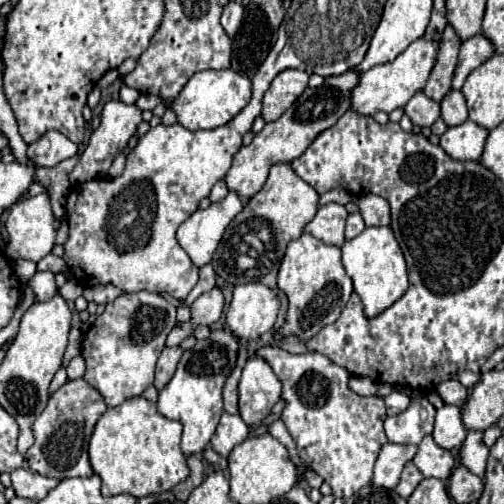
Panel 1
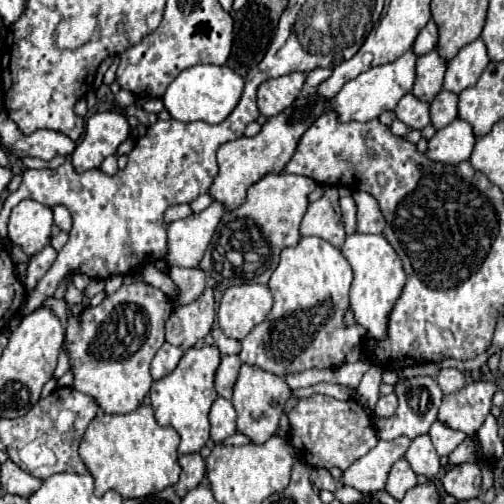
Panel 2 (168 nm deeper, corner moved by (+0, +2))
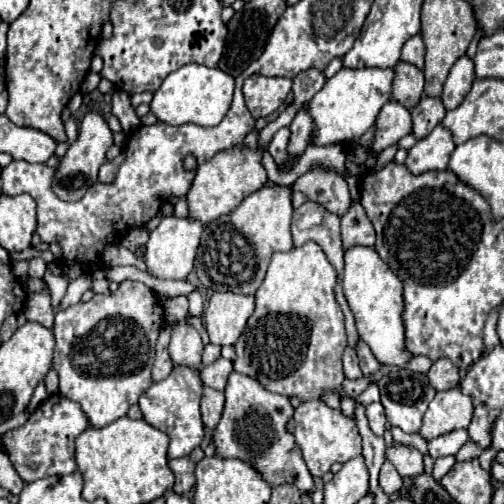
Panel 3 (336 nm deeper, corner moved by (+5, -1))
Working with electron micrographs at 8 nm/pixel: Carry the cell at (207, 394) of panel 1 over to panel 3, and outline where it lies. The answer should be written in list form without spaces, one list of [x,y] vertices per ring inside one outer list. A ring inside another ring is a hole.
[[[176,366],[168,378],[154,382],[148,390],[140,396],[140,410],[144,414],[144,420],[166,432],[170,436],[170,458],[184,458],[188,456],[196,446],[200,446],[204,438],[204,424],[201,419],[200,400],[202,400],[204,384],[200,380],[200,370],[192,366]]]

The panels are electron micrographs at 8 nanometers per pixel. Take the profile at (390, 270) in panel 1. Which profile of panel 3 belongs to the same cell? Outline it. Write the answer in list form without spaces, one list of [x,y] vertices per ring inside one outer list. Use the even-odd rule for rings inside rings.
[[[352,246],[344,252],[344,272],[342,272],[342,290],[348,300],[348,306],[356,318],[356,328],[360,338],[370,346],[372,354],[380,364],[402,366],[412,354],[404,348],[404,328],[402,328],[402,282],[390,270],[390,266],[378,256],[374,248]]]

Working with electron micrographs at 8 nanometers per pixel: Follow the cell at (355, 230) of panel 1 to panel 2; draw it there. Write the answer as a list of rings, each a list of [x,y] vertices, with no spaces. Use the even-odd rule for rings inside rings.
[[[351,195],[339,197],[339,207],[341,207],[341,213],[343,213],[345,231],[347,231],[347,235],[353,235],[353,233],[355,233],[355,225],[357,225],[357,219],[355,219],[355,201],[353,201],[353,197],[351,197]]]

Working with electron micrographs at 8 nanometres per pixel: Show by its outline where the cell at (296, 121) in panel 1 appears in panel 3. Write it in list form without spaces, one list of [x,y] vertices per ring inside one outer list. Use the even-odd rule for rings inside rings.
[[[234,146],[228,150],[218,152],[212,160],[204,162],[198,172],[196,178],[192,182],[192,188],[186,196],[188,200],[188,210],[190,210],[190,218],[200,220],[202,224],[210,224],[216,218],[230,214],[244,196],[260,190],[266,182],[268,182],[268,174],[266,168],[262,164],[262,154],[266,152],[266,148],[244,148],[244,146]]]

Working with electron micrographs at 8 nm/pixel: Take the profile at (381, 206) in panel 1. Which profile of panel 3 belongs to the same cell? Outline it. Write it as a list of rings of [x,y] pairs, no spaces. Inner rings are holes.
[[[354,200],[352,208],[342,216],[342,242],[344,242],[344,250],[356,244],[374,246],[374,228],[360,200]]]

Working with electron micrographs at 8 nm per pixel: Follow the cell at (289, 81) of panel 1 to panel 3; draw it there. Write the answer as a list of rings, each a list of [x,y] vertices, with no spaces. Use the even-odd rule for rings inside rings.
[[[250,76],[244,82],[244,98],[252,118],[264,118],[284,108],[290,100],[292,80],[290,78],[266,78]]]

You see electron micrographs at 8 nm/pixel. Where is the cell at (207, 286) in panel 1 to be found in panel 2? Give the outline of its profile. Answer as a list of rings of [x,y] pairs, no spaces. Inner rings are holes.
[[[171,267],[169,277],[179,287],[179,295],[175,299],[175,307],[193,303],[205,289],[205,273],[201,269],[181,269]]]

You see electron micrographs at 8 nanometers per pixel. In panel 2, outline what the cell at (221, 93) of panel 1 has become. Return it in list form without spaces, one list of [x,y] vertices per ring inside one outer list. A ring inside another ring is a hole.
[[[193,65],[181,71],[175,81],[167,87],[161,97],[169,115],[177,121],[205,121],[205,123],[221,123],[235,109],[243,93],[243,77],[231,71],[227,65]]]

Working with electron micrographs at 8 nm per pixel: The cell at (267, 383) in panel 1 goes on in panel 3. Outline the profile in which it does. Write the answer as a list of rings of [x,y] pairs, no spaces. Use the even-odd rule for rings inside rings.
[[[232,372],[226,384],[226,406],[220,424],[214,430],[216,454],[222,458],[238,458],[256,464],[266,480],[278,484],[294,484],[302,492],[312,490],[314,480],[296,448],[294,436],[286,432],[286,422],[292,418],[294,408],[286,396],[266,390],[256,378]]]

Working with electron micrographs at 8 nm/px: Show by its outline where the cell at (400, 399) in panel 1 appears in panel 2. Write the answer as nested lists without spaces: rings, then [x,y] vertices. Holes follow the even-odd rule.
[[[391,393],[391,395],[385,395],[385,397],[379,399],[379,403],[375,407],[375,413],[379,417],[391,417],[395,413],[395,409],[397,409],[397,397]]]

